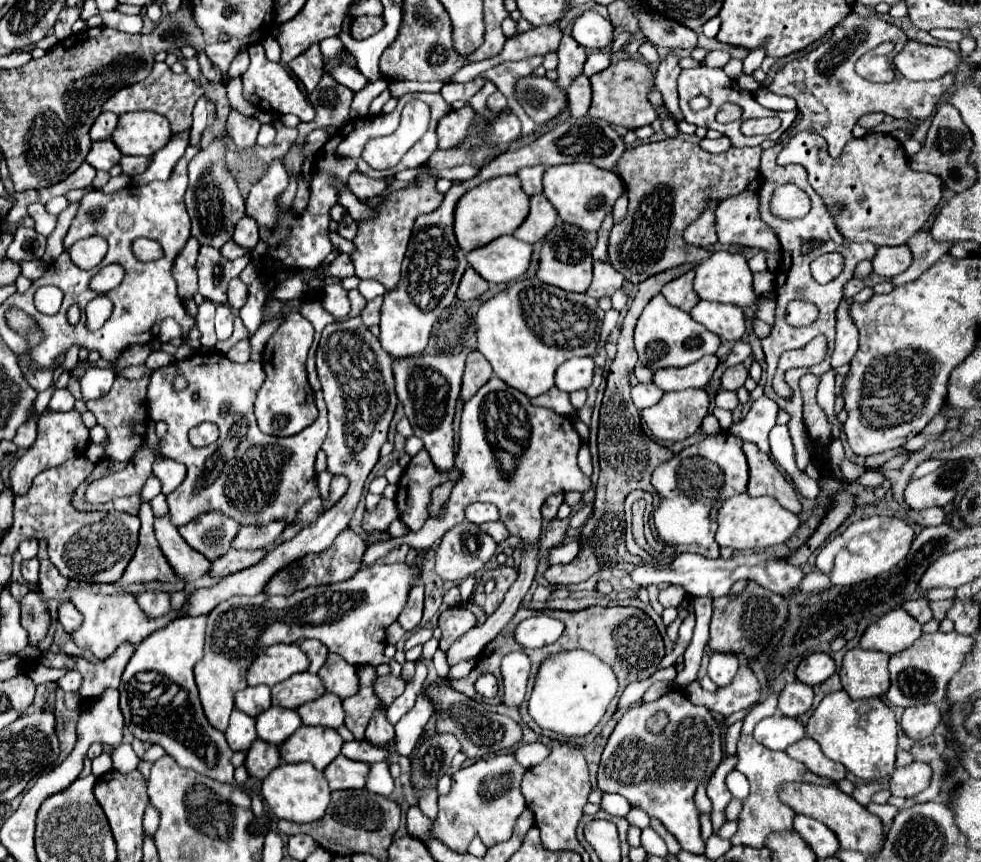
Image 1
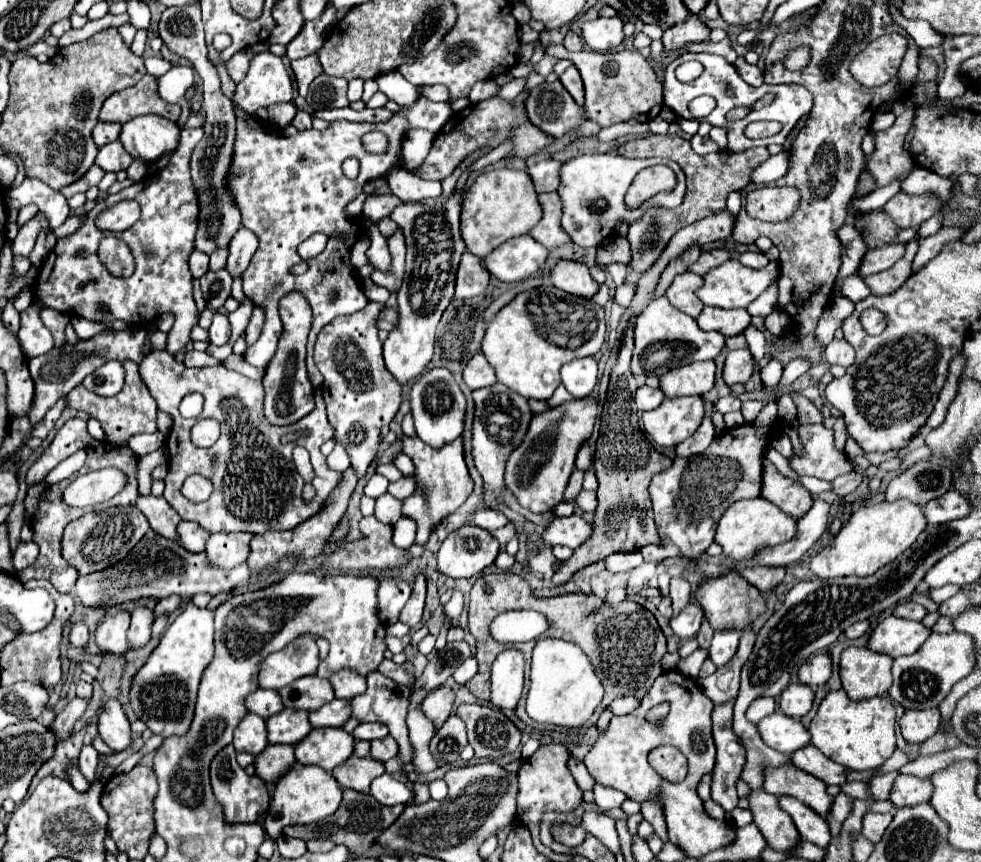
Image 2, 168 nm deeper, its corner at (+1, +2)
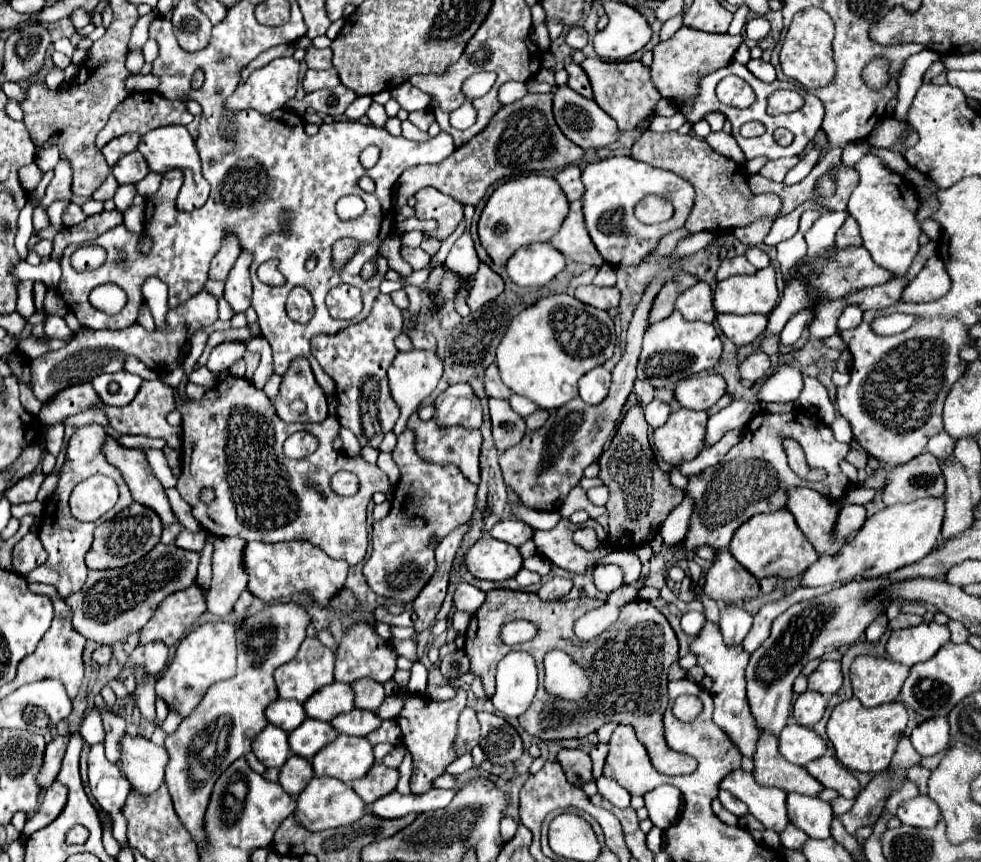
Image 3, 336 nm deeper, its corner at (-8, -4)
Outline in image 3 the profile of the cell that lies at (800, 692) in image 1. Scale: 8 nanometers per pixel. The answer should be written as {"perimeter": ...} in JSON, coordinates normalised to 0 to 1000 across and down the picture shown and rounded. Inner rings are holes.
{"perimeter":[[[820,802],[809,813],[809,834],[820,843],[830,843],[838,834],[840,823],[842,823],[842,811],[836,804]]]}

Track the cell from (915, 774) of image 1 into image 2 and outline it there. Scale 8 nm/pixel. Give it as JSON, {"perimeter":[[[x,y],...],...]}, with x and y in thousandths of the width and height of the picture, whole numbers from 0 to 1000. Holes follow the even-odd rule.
{"perimeter":[[[916,899],[910,908],[906,927],[914,936],[923,934],[937,934],[941,929],[947,929],[951,922],[951,908],[947,901],[939,904],[935,899]]]}

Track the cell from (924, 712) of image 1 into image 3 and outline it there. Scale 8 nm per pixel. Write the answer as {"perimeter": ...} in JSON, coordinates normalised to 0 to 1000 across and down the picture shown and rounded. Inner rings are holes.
{"perimeter":[[[954,832],[954,834],[946,834],[946,836],[938,839],[936,843],[930,846],[928,860],[940,878],[948,878],[948,876],[962,871],[968,864],[966,836]]]}

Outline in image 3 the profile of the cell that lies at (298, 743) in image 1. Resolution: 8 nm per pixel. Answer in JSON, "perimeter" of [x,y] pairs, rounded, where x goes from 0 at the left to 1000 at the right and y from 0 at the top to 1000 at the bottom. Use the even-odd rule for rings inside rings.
{"perimeter":[[[345,853],[343,862],[324,871],[318,881],[320,897],[324,901],[340,901],[351,908],[371,901],[381,887],[379,864],[373,855]]]}

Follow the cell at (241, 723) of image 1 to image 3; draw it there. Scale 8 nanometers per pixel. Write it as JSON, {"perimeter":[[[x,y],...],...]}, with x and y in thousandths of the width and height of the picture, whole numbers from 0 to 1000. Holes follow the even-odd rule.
{"perimeter":[[[273,841],[267,848],[267,853],[263,853],[261,860],[257,862],[257,874],[271,890],[287,890],[298,876],[294,864],[294,850],[290,850],[281,841]]]}

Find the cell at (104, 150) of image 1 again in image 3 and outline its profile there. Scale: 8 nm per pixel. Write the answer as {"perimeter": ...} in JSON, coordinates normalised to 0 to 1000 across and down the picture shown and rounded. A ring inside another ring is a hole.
{"perimeter":[[[143,175],[130,177],[126,180],[126,184],[122,184],[118,189],[118,194],[114,194],[114,203],[118,205],[118,210],[130,210],[130,212],[141,212],[145,210],[149,203],[153,201],[151,189],[147,187]]]}

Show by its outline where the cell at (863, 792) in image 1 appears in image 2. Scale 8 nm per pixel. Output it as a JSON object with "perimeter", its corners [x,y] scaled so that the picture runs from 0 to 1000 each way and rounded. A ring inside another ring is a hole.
{"perimeter":[[[855,920],[851,925],[851,932],[849,932],[849,939],[847,939],[847,945],[843,948],[845,950],[845,959],[847,959],[847,969],[853,971],[855,969],[855,962],[857,962],[857,955],[867,945],[870,941],[870,927],[861,920]]]}

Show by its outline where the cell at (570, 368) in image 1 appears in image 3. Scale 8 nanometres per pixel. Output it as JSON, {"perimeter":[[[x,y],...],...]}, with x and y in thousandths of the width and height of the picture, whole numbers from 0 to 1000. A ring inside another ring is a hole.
{"perimeter":[[[608,426],[606,430],[599,430],[591,440],[591,461],[599,470],[610,470],[610,468],[614,468],[618,463],[622,444],[624,444],[622,433],[616,426]]]}

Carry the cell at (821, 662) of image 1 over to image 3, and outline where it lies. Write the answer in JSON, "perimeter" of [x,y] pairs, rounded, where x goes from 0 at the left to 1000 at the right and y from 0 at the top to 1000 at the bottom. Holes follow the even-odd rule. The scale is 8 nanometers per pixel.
{"perimeter":[[[838,767],[836,774],[824,785],[824,799],[838,804],[846,811],[858,797],[858,778],[854,767]]]}

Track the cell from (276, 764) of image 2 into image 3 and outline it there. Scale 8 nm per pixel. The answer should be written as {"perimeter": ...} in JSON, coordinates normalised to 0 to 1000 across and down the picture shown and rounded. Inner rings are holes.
{"perimeter":[[[294,878],[294,885],[290,885],[290,890],[285,892],[285,911],[290,913],[290,918],[294,918],[298,925],[304,925],[306,918],[312,915],[314,906],[320,901],[318,894],[318,885],[310,878]]]}

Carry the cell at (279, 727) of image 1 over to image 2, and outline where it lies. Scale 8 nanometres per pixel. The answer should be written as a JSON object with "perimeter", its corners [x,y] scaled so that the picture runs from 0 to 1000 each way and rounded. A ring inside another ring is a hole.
{"perimeter":[[[288,823],[286,827],[274,832],[270,839],[272,839],[274,862],[301,864],[317,848],[313,825],[305,825],[305,823]]]}

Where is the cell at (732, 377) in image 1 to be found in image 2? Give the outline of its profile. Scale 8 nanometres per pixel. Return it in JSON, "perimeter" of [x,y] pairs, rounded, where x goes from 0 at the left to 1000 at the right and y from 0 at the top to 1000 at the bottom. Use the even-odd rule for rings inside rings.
{"perimeter":[[[753,405],[753,407],[745,407],[739,416],[739,426],[737,426],[737,440],[741,447],[749,447],[749,444],[761,444],[766,433],[770,428],[770,419],[766,414],[766,410],[761,405]]]}

